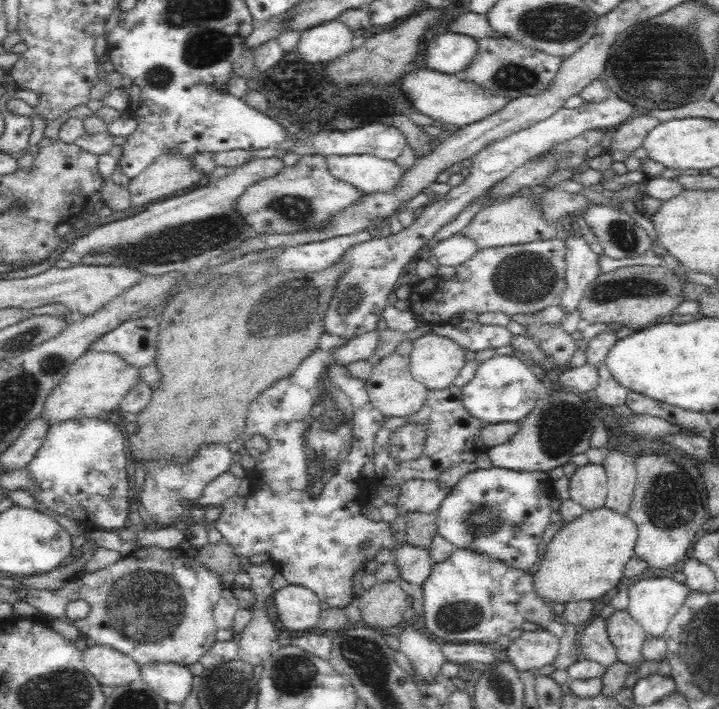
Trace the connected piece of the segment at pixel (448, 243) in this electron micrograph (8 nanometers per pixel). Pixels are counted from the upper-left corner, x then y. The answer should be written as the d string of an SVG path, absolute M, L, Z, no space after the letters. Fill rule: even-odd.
M460 232L441 240L431 249L432 261L439 265L457 267L468 260L476 251L476 242Z

